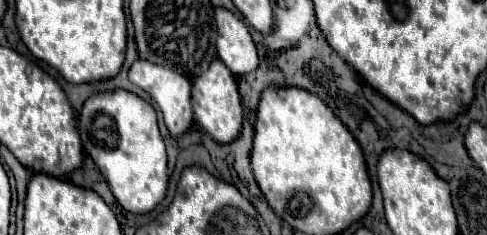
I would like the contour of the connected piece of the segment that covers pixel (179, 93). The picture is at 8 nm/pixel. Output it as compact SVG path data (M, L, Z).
M135 60L133 66L129 68L129 80L141 90L145 90L157 102L171 136L181 136L189 130L189 126L193 124L193 108L191 108L191 82L185 76L145 60Z

